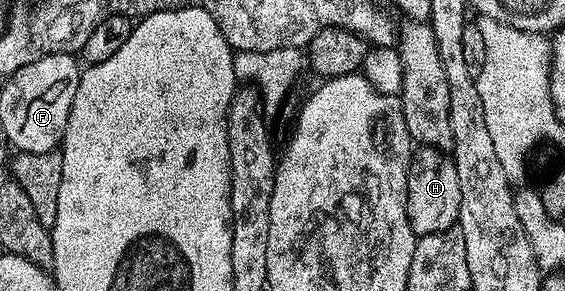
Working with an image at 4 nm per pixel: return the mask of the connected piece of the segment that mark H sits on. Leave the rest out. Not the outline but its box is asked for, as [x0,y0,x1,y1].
[408,147,461,237]

